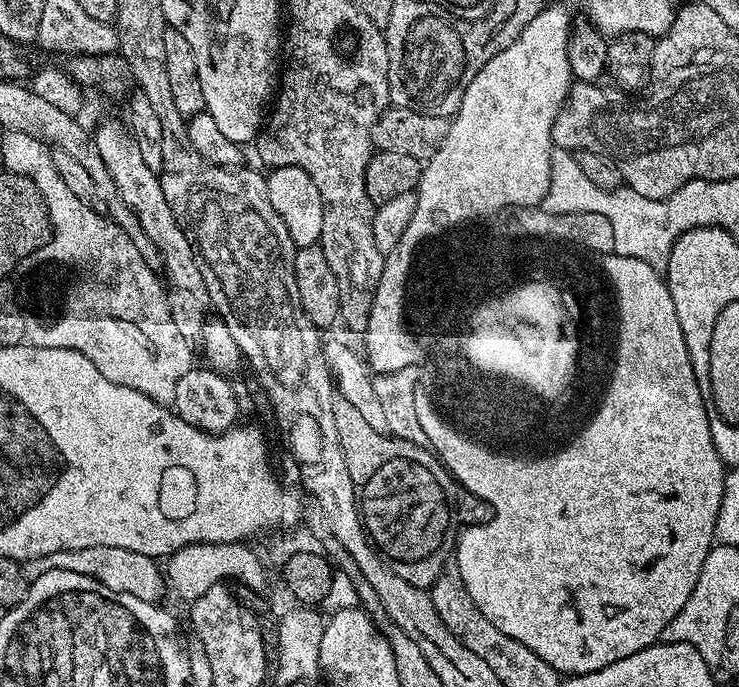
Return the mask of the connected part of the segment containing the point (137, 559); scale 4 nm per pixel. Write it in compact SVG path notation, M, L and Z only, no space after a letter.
M86 546L86 550L66 550L23 561L29 582L50 570L74 570L74 574L94 578L118 594L134 594L134 598L142 598L142 602L160 604L166 593L166 576L161 565L159 568L156 564L159 563L151 556L138 554L134 550L122 550L118 546Z

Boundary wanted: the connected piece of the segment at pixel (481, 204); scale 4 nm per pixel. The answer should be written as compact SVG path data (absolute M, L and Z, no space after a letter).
M555 6L544 8L542 14L538 14L538 18L534 18L526 30L522 30L520 37L510 42L506 50L494 54L494 58L490 58L490 62L486 62L486 66L474 74L474 82L466 86L460 108L451 117L442 146L423 165L414 218L410 218L410 226L406 226L402 238L398 238L398 246L386 253L384 269L374 284L372 309L366 325L366 363L373 373L396 372L408 366L408 360L412 361L412 340L408 340L408 336L404 336L404 328L400 328L400 303L404 268L413 271L417 251L412 249L412 244L416 246L416 240L436 238L455 229L455 224L464 224L467 220L476 220L491 212L503 213L512 207L543 205L550 190L550 158L554 147L552 127L574 80L568 61L569 35L567 10Z

